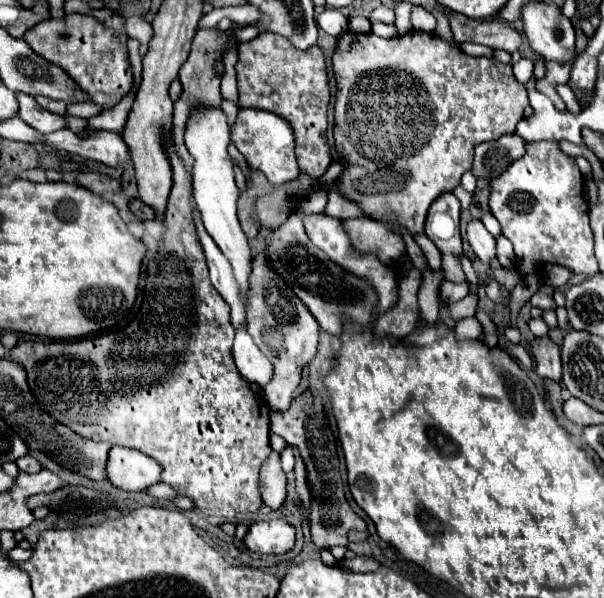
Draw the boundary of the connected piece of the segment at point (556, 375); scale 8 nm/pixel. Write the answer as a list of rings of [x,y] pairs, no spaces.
[[[550,336],[534,338],[530,342],[530,352],[536,360],[536,374],[550,380],[562,378],[562,366],[560,366],[560,348],[556,342],[552,342]]]

